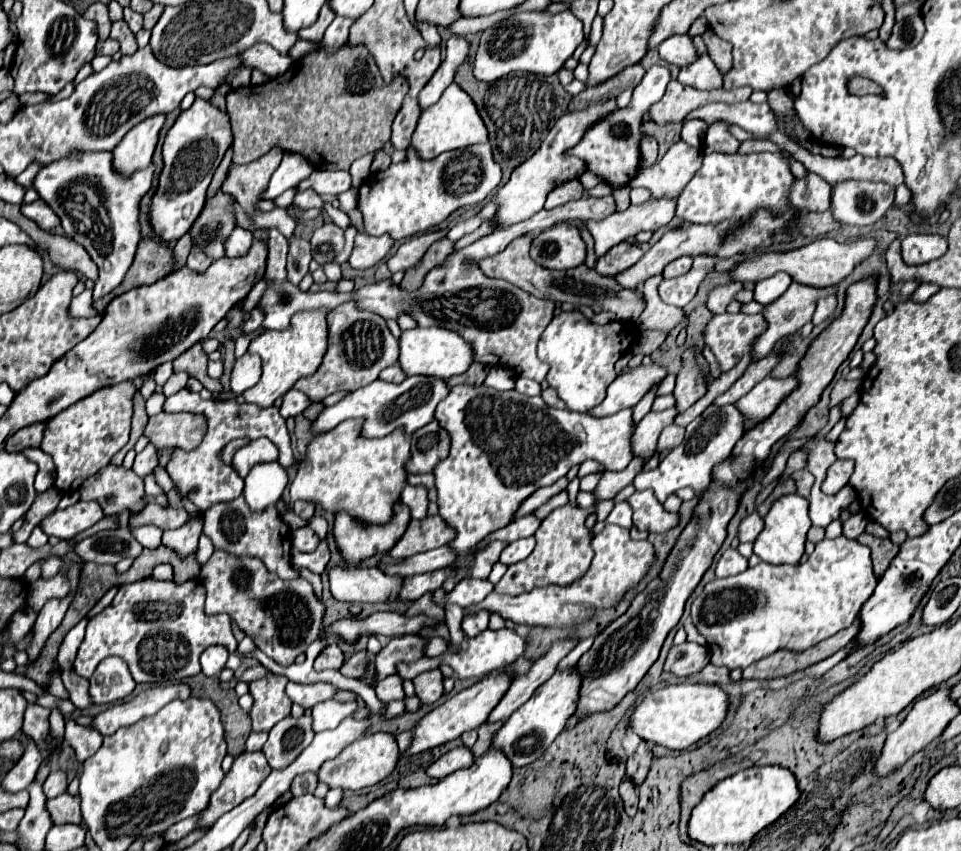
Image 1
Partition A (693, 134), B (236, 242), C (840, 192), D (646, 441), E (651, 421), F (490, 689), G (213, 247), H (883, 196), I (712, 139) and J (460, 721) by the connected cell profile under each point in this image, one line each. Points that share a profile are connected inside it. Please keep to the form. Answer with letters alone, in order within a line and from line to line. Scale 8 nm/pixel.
A
B
C H
D E
F J
G
I

